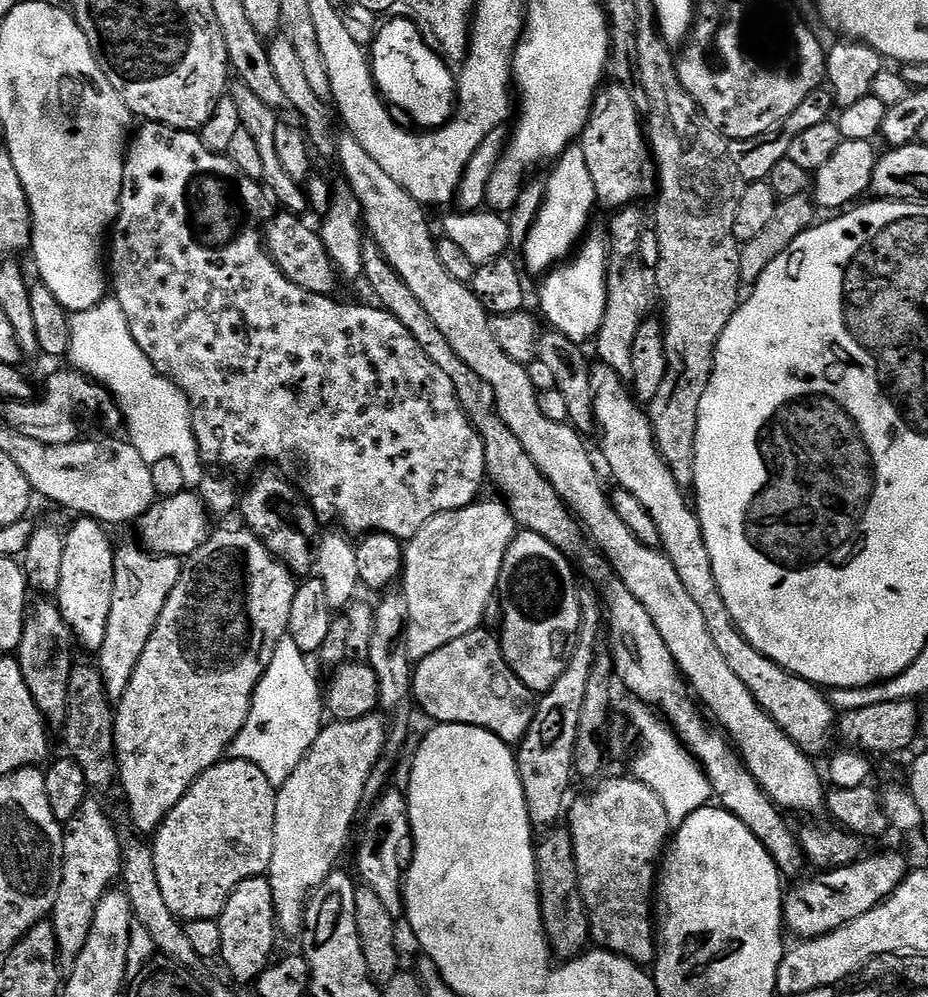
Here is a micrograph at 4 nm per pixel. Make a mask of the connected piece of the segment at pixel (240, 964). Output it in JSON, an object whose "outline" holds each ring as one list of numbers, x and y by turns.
{"outline":[[255,876,235,888,228,896,218,923,222,930,219,959,224,960,229,974,240,976,246,972,250,978,259,976,273,959,272,947,276,944,276,936,278,937,274,900,267,879,264,876]]}

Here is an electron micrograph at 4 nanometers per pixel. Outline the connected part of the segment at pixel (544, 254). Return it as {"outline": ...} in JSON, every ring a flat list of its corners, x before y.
{"outline":[[579,146,567,148,551,165,551,168,552,173,549,174,548,184,546,183,544,188,544,201,540,212,522,245,523,267,527,271,529,268,532,272,540,272,539,274,547,273,553,265,563,261,581,243,585,235,584,227,592,216,592,207,597,207,598,204,594,178,590,178,583,148]]}

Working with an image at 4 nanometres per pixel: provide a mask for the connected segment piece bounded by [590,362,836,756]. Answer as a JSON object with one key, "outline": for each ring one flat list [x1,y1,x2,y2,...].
{"outline":[[593,363,590,373,591,383,594,385,593,418,595,427,598,430,600,428,600,452,604,455,613,478,617,480,616,484,629,491,642,506,646,506,646,512,658,529,661,549,674,566,682,586,697,603,698,610,705,619,706,630,709,631,710,638,714,639,714,646,721,651,722,658,728,663,730,670,746,684,750,694,754,694,760,708,771,716,803,752,818,756,825,750,826,739,831,732,833,735,836,726,835,709,817,685,812,685,808,680,778,667,737,631,721,591,718,590,699,517,689,501,688,504,684,501,682,486,673,478,672,471,656,449,656,439,652,434,652,424,647,411,634,399,620,373,610,370,610,366]]}

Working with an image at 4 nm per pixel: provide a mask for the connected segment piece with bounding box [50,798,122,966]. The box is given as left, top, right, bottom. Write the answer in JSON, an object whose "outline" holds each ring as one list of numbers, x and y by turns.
{"outline":[[96,798,85,799,79,810,63,825,64,861,60,867,60,889,50,913,50,923,56,935,59,963,65,966,75,964,78,954,82,954,98,902,115,885,112,883,120,880,121,833,116,833,103,806,92,799]]}

